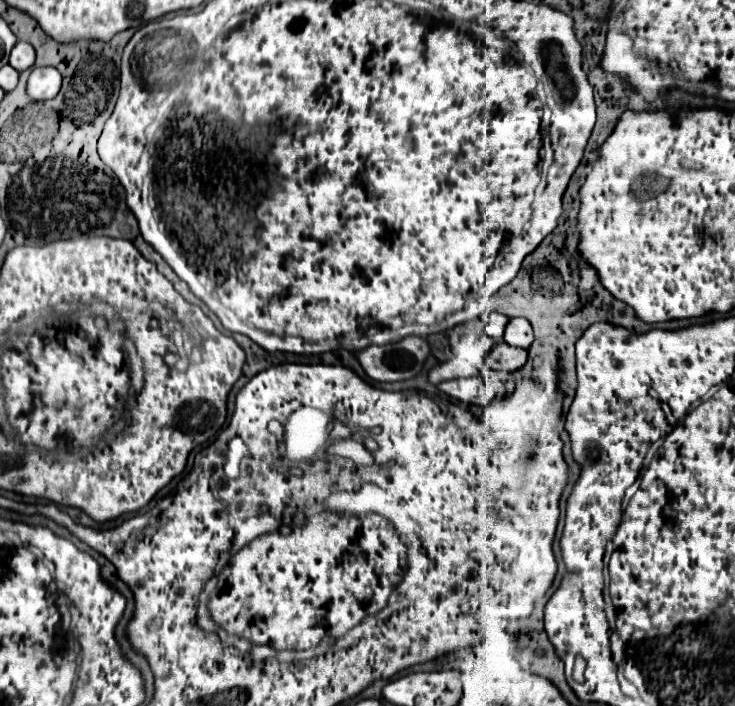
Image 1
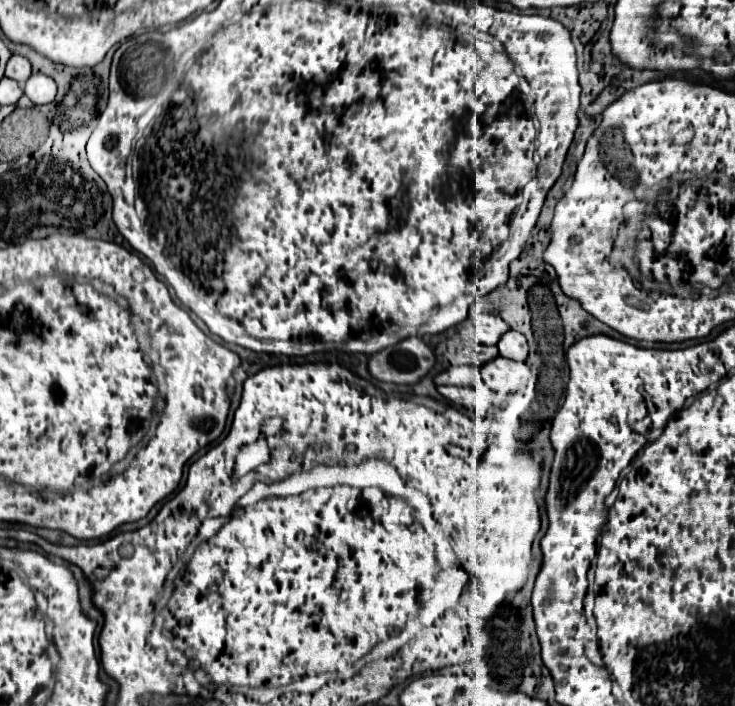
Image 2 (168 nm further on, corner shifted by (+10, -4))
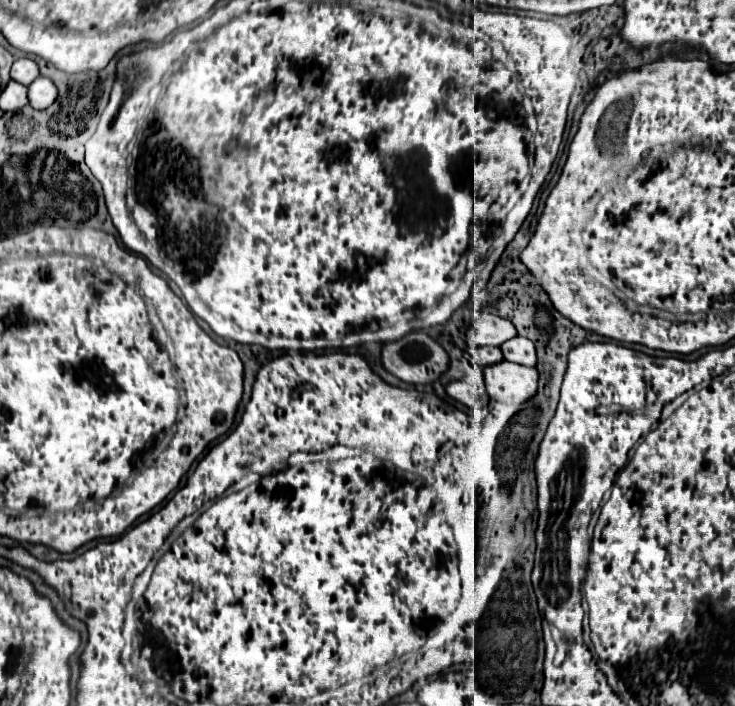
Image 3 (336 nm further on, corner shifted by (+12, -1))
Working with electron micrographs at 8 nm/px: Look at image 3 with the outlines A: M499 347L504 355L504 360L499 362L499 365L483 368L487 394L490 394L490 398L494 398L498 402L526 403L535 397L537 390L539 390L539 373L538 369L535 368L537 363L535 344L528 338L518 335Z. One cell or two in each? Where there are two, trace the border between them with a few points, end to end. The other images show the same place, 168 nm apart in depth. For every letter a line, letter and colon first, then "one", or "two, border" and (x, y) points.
A: two, border (504, 360), (507, 359), (521, 365), (534, 367)

